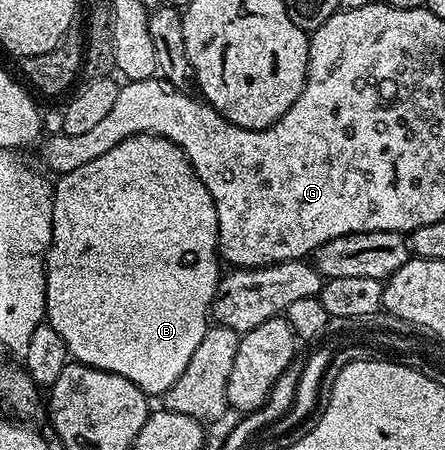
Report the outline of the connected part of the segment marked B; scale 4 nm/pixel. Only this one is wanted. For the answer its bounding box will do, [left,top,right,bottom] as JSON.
[46,136,222,398]

